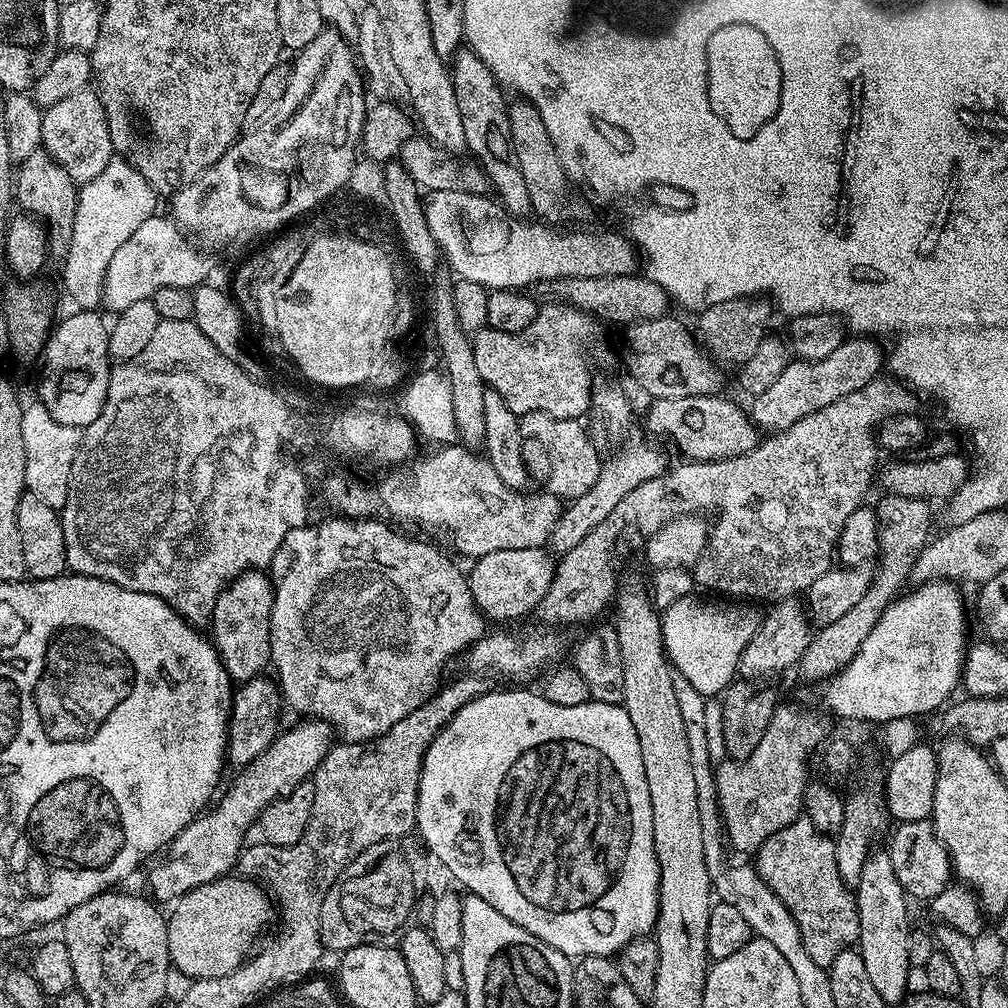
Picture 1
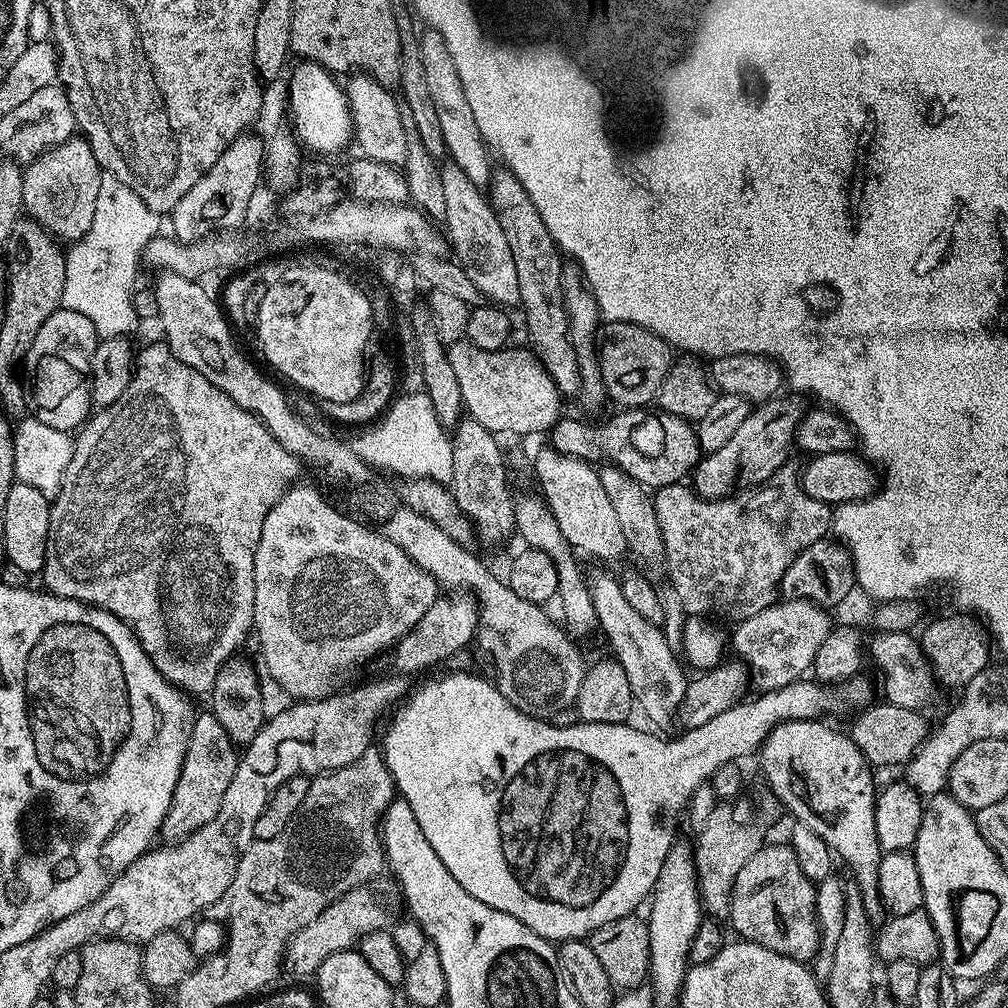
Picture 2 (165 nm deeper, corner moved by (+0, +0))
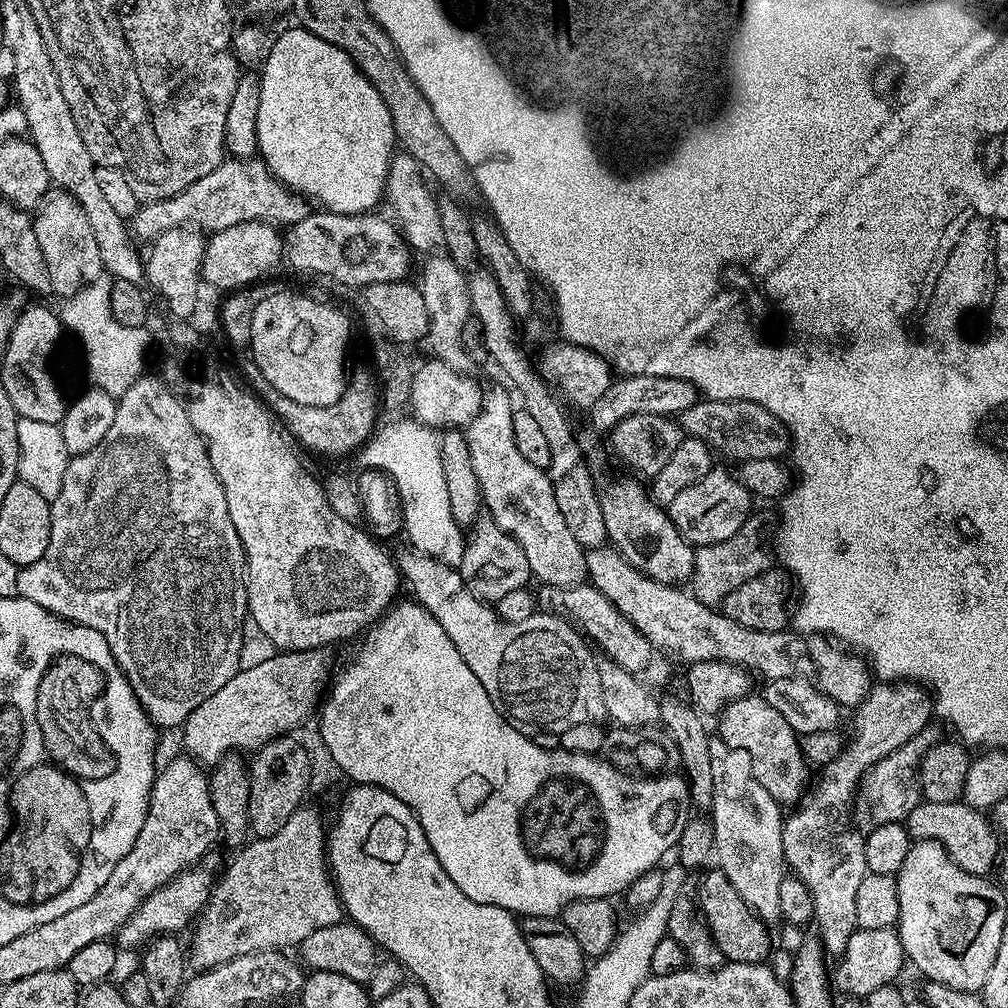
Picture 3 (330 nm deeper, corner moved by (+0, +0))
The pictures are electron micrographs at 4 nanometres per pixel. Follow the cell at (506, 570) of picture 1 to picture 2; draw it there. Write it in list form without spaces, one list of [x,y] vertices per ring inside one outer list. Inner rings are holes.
[[[456,590],[451,594],[437,595],[434,606],[418,618],[418,626],[410,630],[391,649],[392,664],[397,673],[413,674],[412,672],[424,672],[435,664],[451,658],[455,652],[463,650],[467,644],[473,643],[476,635],[476,623],[480,621],[480,609],[475,596]]]

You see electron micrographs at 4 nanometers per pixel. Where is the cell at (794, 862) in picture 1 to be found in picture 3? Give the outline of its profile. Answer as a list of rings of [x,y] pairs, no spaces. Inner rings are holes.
[[[719,870],[707,872],[703,873],[704,881],[700,884],[698,907],[718,950],[722,950],[725,961],[734,964],[758,964],[767,961],[770,956],[767,932],[769,929],[764,921],[739,897],[738,891],[731,885],[726,874]]]

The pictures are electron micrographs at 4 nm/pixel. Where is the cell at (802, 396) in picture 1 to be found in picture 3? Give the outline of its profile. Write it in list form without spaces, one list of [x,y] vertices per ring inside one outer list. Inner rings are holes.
[[[713,466],[708,474],[666,505],[668,517],[674,522],[676,529],[684,539],[693,546],[726,542],[726,538],[734,538],[738,530],[742,530],[748,517],[753,515],[754,496],[737,477],[720,466]]]

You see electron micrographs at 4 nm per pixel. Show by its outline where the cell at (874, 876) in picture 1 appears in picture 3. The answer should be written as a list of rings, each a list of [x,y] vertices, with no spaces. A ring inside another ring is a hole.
[[[749,694],[725,704],[718,713],[718,719],[718,735],[730,747],[740,747],[750,754],[754,777],[762,784],[763,789],[781,806],[799,805],[810,787],[810,765],[800,748],[801,737],[797,736],[790,722],[786,722],[786,718],[782,718],[782,714],[774,710],[774,706],[770,706],[770,702],[766,702],[760,694]]]

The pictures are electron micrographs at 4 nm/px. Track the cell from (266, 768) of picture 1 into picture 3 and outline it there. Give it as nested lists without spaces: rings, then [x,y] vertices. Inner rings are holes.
[[[204,866],[187,868],[185,872],[178,874],[170,882],[166,882],[166,886],[154,890],[154,894],[150,894],[150,898],[146,898],[142,902],[142,906],[138,906],[138,910],[134,910],[131,918],[116,933],[114,937],[115,943],[121,949],[136,947],[136,949],[139,949],[141,946],[147,944],[148,941],[154,939],[155,936],[180,934],[180,931],[192,919],[193,923],[203,913],[208,903],[208,898],[212,895],[213,887],[214,876],[211,876],[204,869]],[[179,912],[181,912],[181,916],[175,920],[175,916]]]

